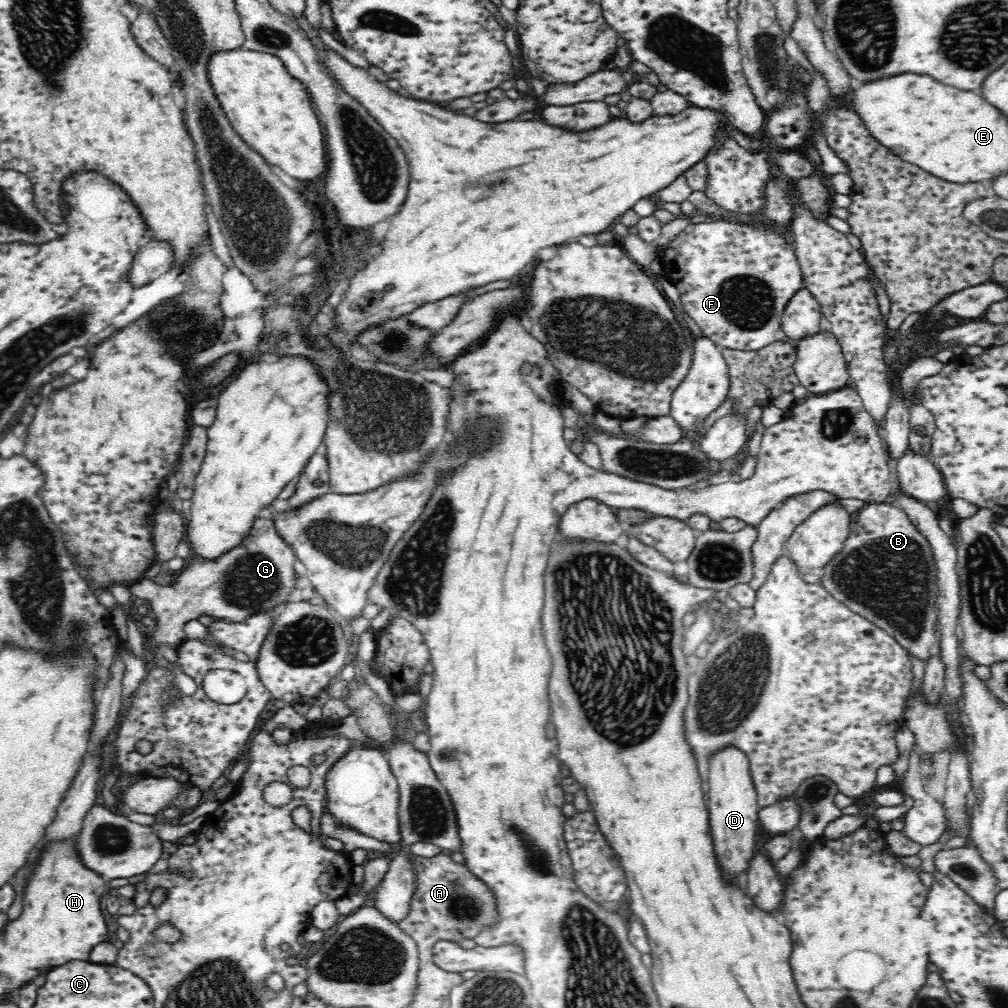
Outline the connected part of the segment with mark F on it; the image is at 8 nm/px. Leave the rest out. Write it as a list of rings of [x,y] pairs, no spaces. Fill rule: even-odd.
[[[718,218],[715,222],[704,220],[698,224],[688,224],[688,226],[675,239],[664,247],[662,252],[657,255],[660,264],[662,264],[662,276],[676,285],[678,290],[678,300],[684,308],[684,312],[696,322],[704,335],[714,342],[717,346],[737,351],[757,351],[769,344],[774,344],[781,337],[781,318],[786,304],[794,296],[796,290],[803,286],[802,274],[796,255],[794,255],[793,244],[788,244],[784,236],[779,235],[771,228],[762,226],[753,226],[752,224],[740,224]]]

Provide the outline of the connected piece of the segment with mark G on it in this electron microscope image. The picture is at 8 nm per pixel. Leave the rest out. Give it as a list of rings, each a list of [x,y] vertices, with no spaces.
[[[274,516],[258,518],[244,542],[222,556],[217,563],[194,560],[194,564],[188,563],[170,585],[156,584],[154,580],[145,577],[130,585],[133,601],[148,600],[156,616],[156,626],[148,632],[148,650],[144,654],[148,671],[163,668],[156,664],[158,660],[162,660],[160,646],[168,646],[172,650],[173,645],[174,652],[178,652],[178,647],[186,639],[183,631],[186,621],[209,616],[223,621],[240,622],[250,614],[286,604],[290,594],[296,589],[296,560],[298,558],[294,550],[278,532]]]

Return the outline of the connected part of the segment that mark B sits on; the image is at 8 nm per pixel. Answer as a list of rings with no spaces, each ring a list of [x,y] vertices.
[[[893,501],[868,502],[854,515],[852,529],[844,541],[843,548],[823,568],[822,586],[836,599],[849,605],[854,612],[882,628],[893,636],[906,653],[925,663],[933,646],[936,629],[938,569],[930,541],[918,530],[917,525],[910,521],[909,514]]]

